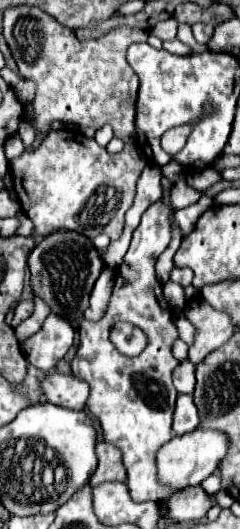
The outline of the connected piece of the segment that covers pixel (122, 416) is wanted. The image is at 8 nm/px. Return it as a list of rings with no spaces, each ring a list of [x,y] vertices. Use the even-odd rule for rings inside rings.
[[[155,202],[143,212],[141,222],[133,232],[131,246],[125,254],[125,262],[117,268],[107,314],[101,322],[81,322],[81,342],[75,352],[75,358],[71,360],[71,374],[89,384],[87,408],[99,420],[105,442],[115,444],[123,452],[127,488],[129,496],[135,502],[161,502],[175,492],[173,488],[163,488],[157,482],[155,472],[155,452],[173,438],[171,420],[177,390],[171,382],[171,374],[173,368],[179,364],[179,360],[171,354],[171,344],[177,338],[177,328],[171,322],[169,304],[155,276],[155,262],[171,242],[169,214],[171,212],[163,202]],[[113,320],[131,322],[147,334],[149,344],[141,352],[141,356],[127,358],[115,350],[109,340]]]

